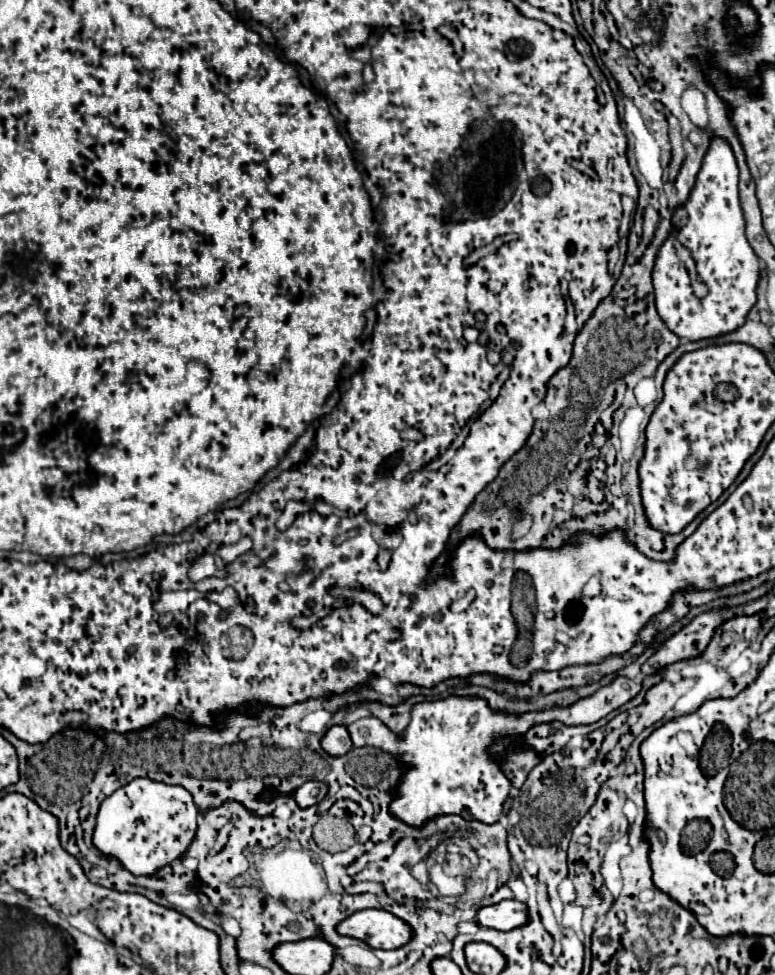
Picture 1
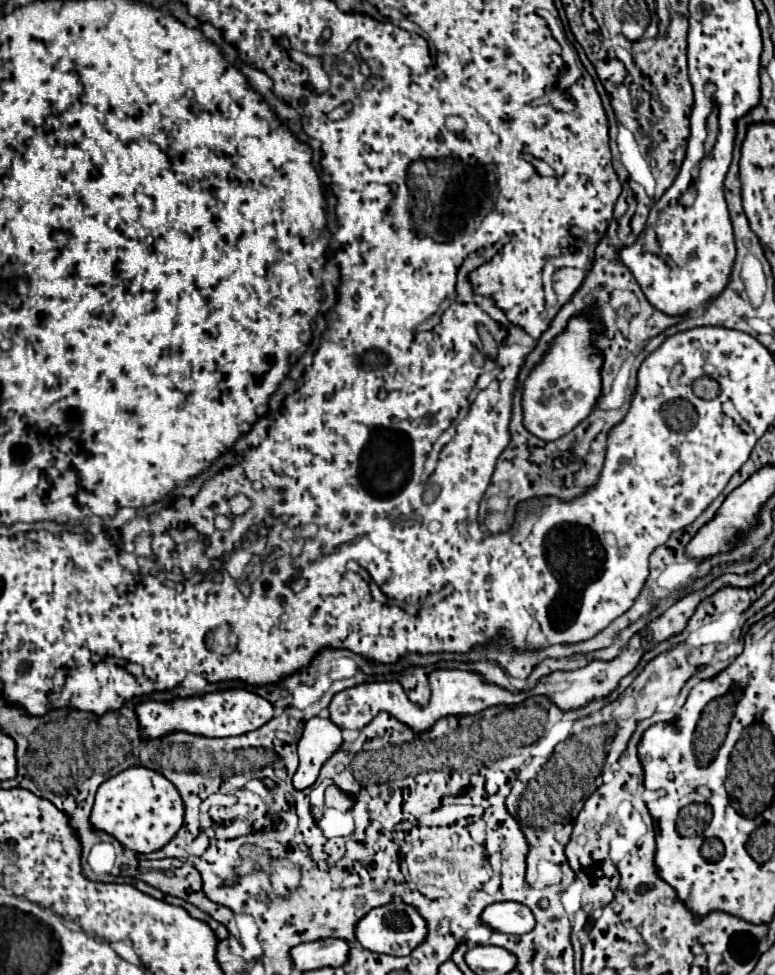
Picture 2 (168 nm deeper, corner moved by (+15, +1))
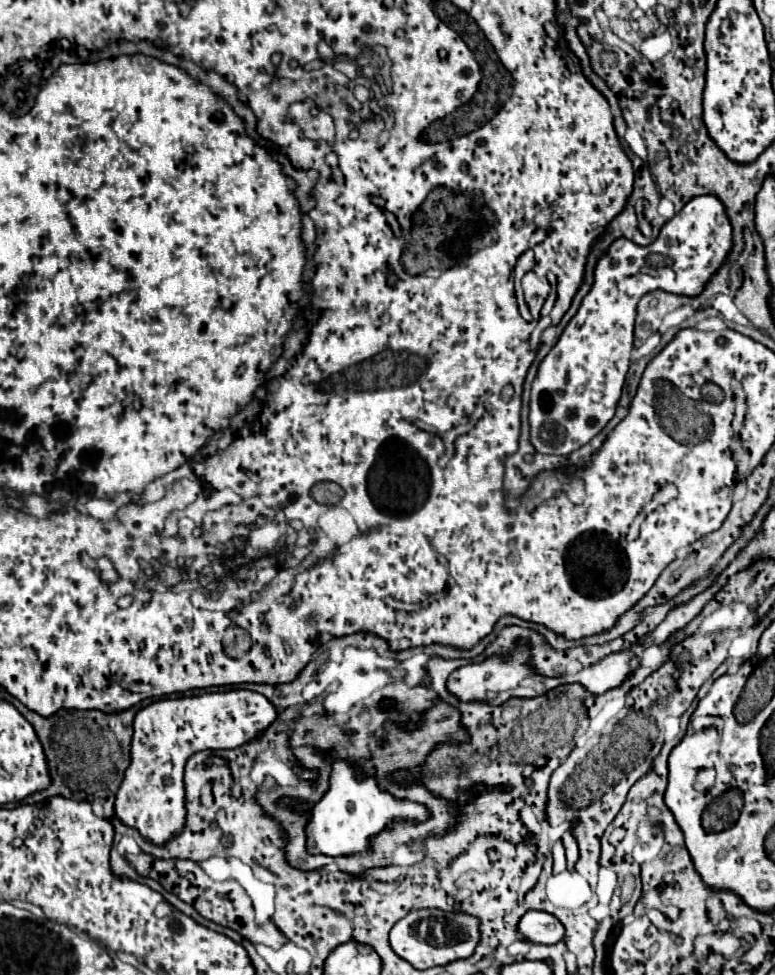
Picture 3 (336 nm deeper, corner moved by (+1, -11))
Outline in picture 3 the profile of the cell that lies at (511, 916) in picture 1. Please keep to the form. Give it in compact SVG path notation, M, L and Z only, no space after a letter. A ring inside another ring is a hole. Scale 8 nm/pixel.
M527 911L517 923L517 931L523 939L541 945L553 945L563 939L563 925L543 911Z

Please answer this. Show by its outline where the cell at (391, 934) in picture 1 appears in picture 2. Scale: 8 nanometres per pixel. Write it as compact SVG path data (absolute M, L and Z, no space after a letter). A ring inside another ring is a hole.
M395 897L391 903L371 909L357 923L355 933L357 933L357 941L365 949L401 957L401 955L409 955L417 945L421 945L421 941L425 941L425 933L429 933L429 931L427 931L427 925L425 925L425 919L421 917L421 913L417 913L417 909L413 909L413 905L403 903L401 897Z

